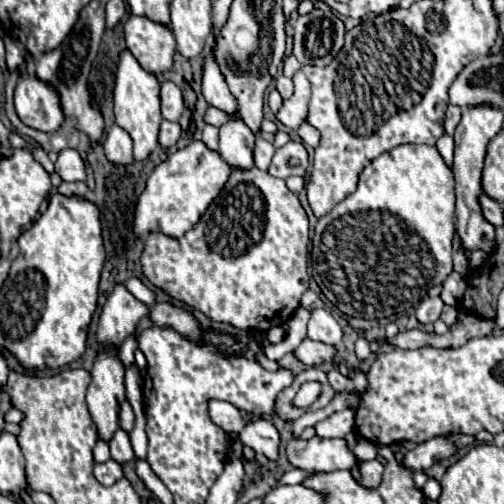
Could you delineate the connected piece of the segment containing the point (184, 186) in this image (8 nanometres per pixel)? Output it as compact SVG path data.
M192 141L184 149L168 155L154 173L148 177L146 189L138 199L134 213L134 235L144 235L148 231L162 231L172 237L182 237L192 229L212 199L222 191L230 173L234 169L218 155L218 151L208 149L202 141Z

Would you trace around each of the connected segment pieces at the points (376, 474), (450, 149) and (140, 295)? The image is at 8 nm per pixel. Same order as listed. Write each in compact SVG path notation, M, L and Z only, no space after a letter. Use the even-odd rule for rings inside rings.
M375 463L375 465L360 465L360 479L362 485L368 488L378 487L382 481L384 465Z
M442 135L440 139L438 139L438 143L436 143L436 149L440 151L440 155L442 155L442 159L444 159L444 163L452 169L452 155L454 155L454 139L452 137L448 137L448 135Z
M130 277L130 279L126 281L126 289L128 289L136 299L140 299L142 303L146 303L146 305L154 305L154 293L152 293L140 279Z

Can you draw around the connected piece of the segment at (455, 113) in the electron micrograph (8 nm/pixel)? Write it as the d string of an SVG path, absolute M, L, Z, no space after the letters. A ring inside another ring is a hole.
M448 105L444 120L445 132L450 136L453 136L460 120L461 120L461 108L455 105Z

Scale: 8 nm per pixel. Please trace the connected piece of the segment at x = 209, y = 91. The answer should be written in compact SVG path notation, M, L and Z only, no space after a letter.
M214 49L210 51L210 55L204 57L202 71L204 71L202 73L202 95L204 95L206 103L218 107L220 111L224 111L228 115L236 115L238 101L234 99L234 95L230 95L230 89L226 87L226 77L222 75L222 71L214 59Z

